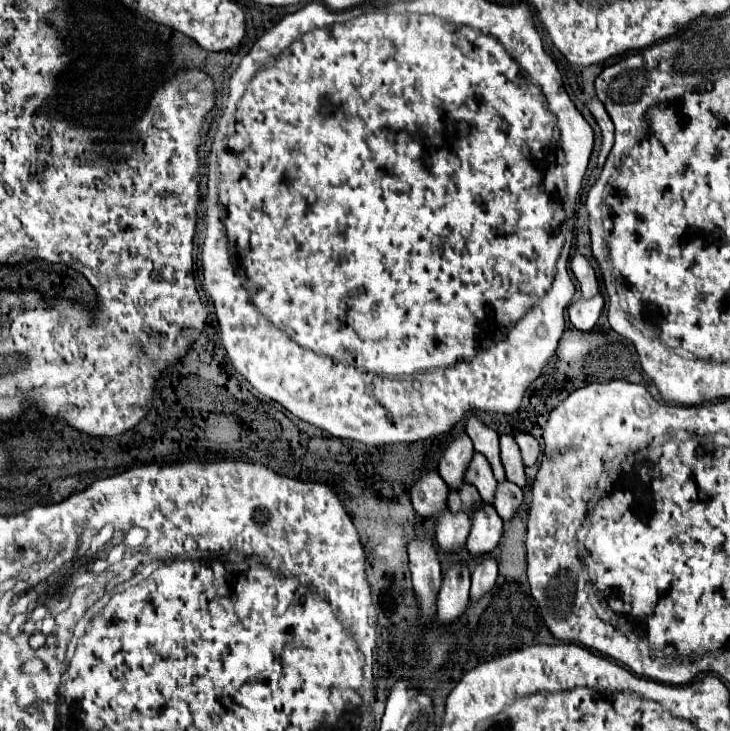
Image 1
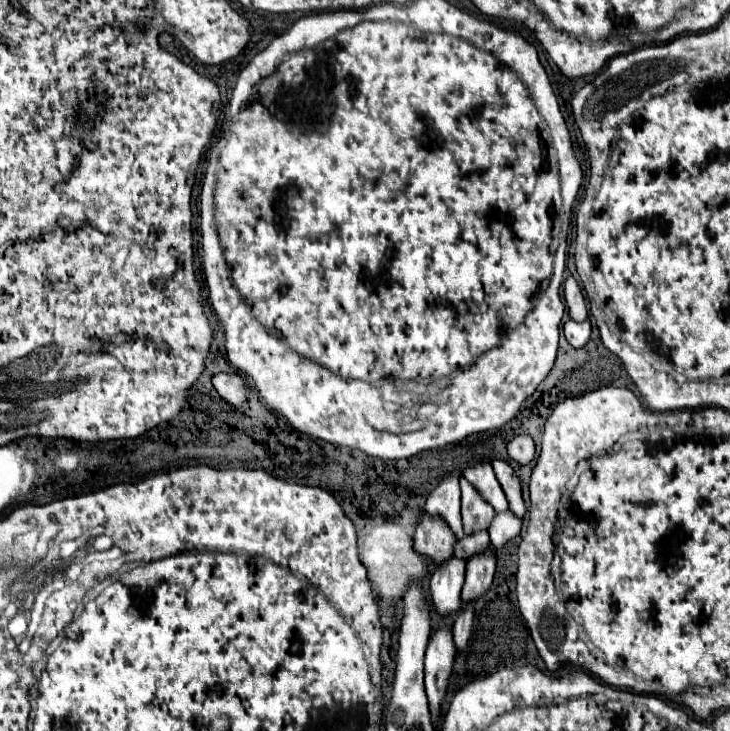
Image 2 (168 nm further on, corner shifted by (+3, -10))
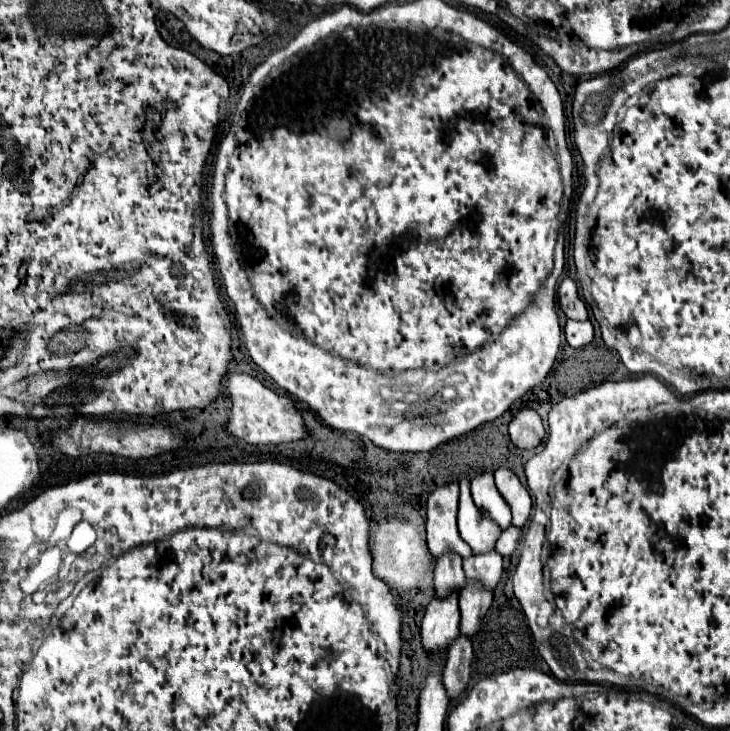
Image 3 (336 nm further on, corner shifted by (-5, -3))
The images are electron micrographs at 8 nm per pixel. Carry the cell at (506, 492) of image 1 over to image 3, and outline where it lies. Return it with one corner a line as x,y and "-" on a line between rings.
511,524
509,528
505,528
505,530
501,532
501,536
499,536
497,544
495,544
497,552
501,552
503,556
509,556
509,554
513,554
513,550
517,548
519,536
521,536
521,528
517,528
517,526
513,526
513,524

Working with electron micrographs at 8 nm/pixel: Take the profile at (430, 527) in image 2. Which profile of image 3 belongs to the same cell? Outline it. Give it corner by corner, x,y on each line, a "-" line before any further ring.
447,552
439,556
435,562
435,592
445,596
455,588
465,586
465,572
461,566
461,558
455,552

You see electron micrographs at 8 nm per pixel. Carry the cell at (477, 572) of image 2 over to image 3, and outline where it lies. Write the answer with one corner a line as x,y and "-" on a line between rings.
467,580
459,596
461,610
461,632
473,636
479,630
479,620
487,614
493,602
493,590
483,588
479,580

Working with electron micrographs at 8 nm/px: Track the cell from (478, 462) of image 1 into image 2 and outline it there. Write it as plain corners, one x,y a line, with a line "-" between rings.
461,477
459,483
461,483
461,517
465,535
489,529
495,511
489,507
489,503
481,499
481,495
477,495
477,491
473,491
473,485
465,477

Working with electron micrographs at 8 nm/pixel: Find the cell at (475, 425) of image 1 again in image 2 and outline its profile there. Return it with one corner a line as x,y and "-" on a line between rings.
483,461
479,465
467,467
463,471
463,477
479,491
479,495
495,509
495,513
507,511
505,493
501,491
501,487
499,487
499,483
497,483
497,479
493,475
493,469
491,469
489,461

